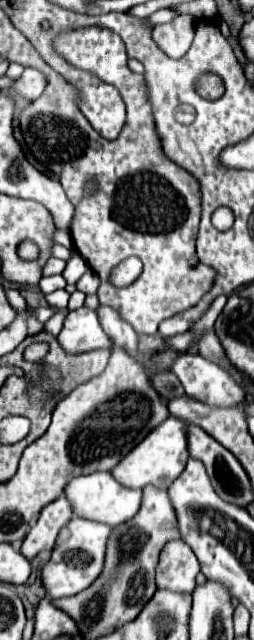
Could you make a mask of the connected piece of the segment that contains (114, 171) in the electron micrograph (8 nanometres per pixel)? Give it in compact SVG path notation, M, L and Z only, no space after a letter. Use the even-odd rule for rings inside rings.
M100 26L66 30L56 36L54 48L74 68L90 72L98 76L100 80L104 80L106 84L116 86L126 104L128 118L126 118L124 130L120 132L116 140L106 140L98 136L98 132L94 132L90 122L82 116L82 112L76 106L76 98L74 98L76 90L72 86L66 86L54 70L42 70L42 74L48 80L46 90L42 92L38 100L30 102L18 118L24 146L44 172L58 176L68 200L74 204L74 220L70 226L70 234L74 240L74 248L86 258L88 266L100 278L100 288L98 288L100 304L108 304L116 308L122 314L122 318L128 320L138 334L156 334L158 324L162 320L176 316L182 310L188 310L194 304L198 304L198 300L202 300L202 296L210 292L216 280L216 272L210 266L200 264L194 250L198 222L200 222L200 186L194 176L190 176L186 170L182 170L180 166L176 166L162 154L160 142L154 130L150 104L146 100L144 76L134 74L126 66L128 56L126 56L122 38L118 34ZM90 182L96 184L96 190L92 194L86 194L86 186ZM128 256L138 256L140 260L146 260L140 278L126 288L110 286L108 284L110 270L122 260L126 260Z

